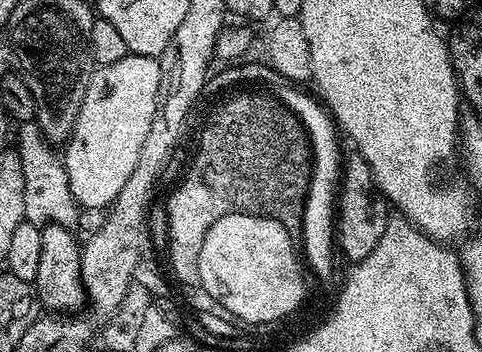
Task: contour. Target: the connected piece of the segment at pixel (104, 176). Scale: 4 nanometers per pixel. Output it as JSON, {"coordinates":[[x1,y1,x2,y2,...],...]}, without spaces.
{"coordinates":[[130,53,111,65,98,65,90,75,80,115,64,146,64,164,72,195,83,210,102,209,113,205,128,175,140,159,140,147,148,139,148,127,158,106,160,67,158,58]]}

